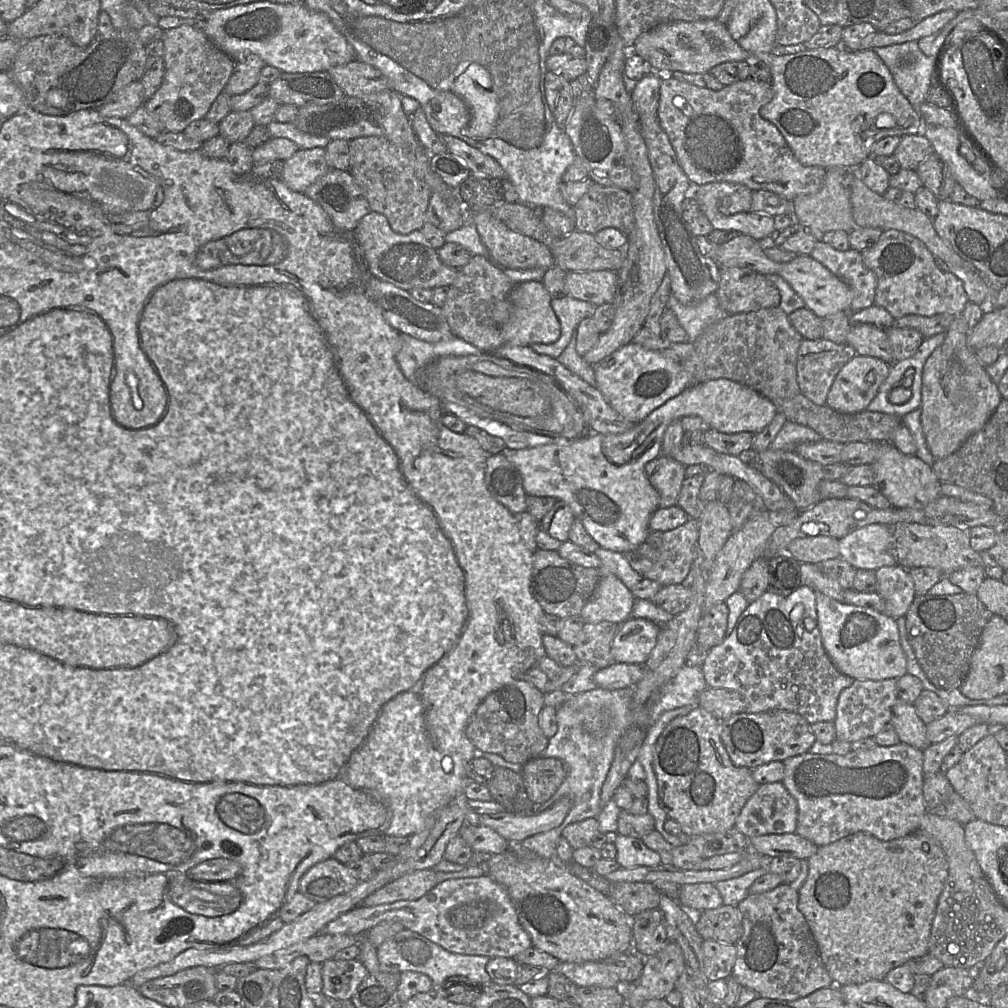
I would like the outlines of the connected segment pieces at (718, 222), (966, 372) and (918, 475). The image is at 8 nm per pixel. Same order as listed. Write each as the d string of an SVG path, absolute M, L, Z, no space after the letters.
M699 203L699 206L716 230L736 231L757 241L776 233L774 217L767 213L749 211L724 215L717 210L715 203Z
M964 313L954 315L944 341L933 351L923 367L921 426L928 448L935 460L953 454L972 434L982 429L1002 399L998 385L991 380L986 368L978 362L975 352L967 346L969 331Z
M884 442L883 454L872 464L873 485L885 496L892 508L921 509L941 496L941 482L932 467L915 455L905 455L890 442Z

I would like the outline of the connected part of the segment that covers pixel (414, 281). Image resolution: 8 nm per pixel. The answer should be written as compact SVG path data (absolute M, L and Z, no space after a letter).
M371 211L365 215L353 233L362 249L370 275L380 280L408 291L413 288L450 286L457 277L459 269L444 265L437 250L429 245L420 230L398 234L380 213Z

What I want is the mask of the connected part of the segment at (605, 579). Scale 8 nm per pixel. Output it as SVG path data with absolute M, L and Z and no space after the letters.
M601 571L595 592L584 605L580 617L585 623L609 621L622 624L631 617L635 600L618 577Z

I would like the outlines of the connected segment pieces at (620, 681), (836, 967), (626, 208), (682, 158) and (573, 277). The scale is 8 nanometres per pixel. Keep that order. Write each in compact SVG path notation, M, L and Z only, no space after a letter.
M615 663L600 669L594 675L599 688L617 690L634 687L644 676L644 666L637 664Z
M866 832L819 847L808 859L809 873L799 889L798 909L817 942L821 959L836 986L881 981L892 969L929 953L932 922L948 877L948 862L939 842L915 832L881 841Z
M592 183L588 191L572 206L575 230L595 235L602 229L615 228L628 236L634 227L631 193L614 186Z
M675 78L662 81L656 116L691 185L714 182L742 184L752 191L768 190L791 201L797 196L813 195L822 189L827 170L820 166L802 165L779 130L760 116L760 108L773 97L771 82L751 78L724 86L720 91L697 87Z
M570 271L565 277L565 295L590 302L595 306L612 303L617 281L617 271Z

